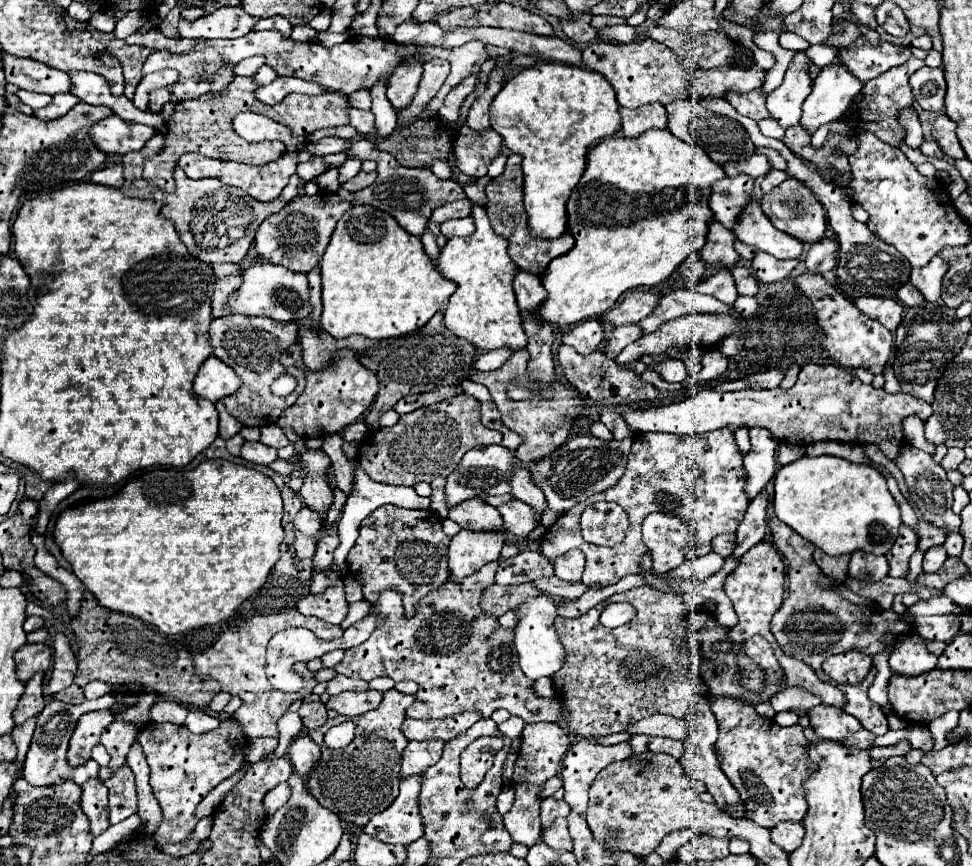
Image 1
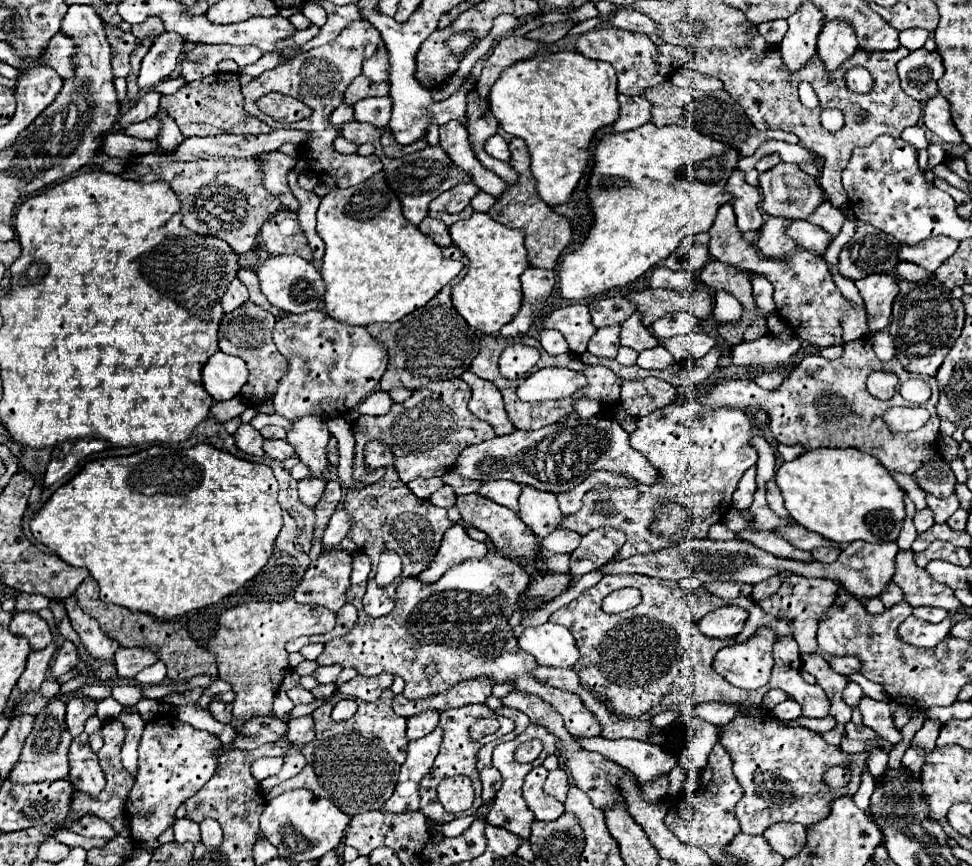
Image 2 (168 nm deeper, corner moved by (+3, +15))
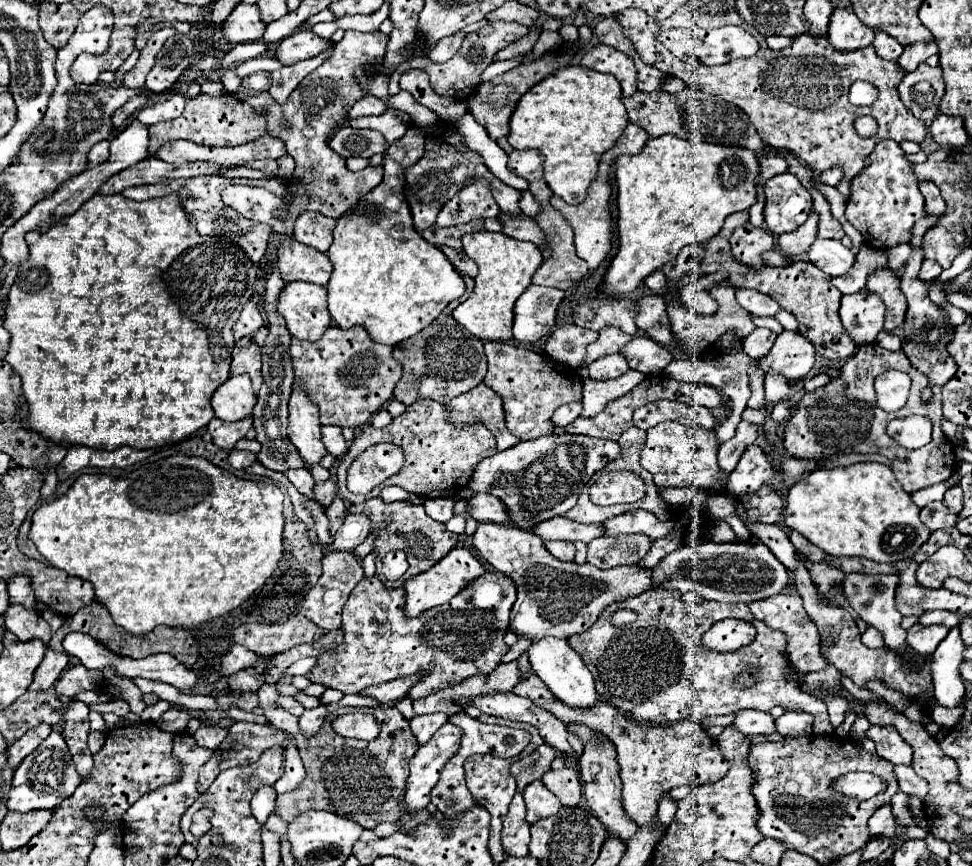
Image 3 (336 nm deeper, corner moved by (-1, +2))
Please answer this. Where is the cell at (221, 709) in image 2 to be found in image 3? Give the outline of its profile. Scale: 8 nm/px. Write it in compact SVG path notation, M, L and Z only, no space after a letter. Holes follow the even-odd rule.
M203 725L193 733L193 739L201 747L211 749L211 751L215 751L225 737L227 737L227 729L219 729L219 727L211 727L211 725Z

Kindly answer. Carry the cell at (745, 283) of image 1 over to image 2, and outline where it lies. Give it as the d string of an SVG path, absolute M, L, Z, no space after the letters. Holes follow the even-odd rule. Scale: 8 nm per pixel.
M711 260L705 268L703 268L703 282L707 286L711 286L713 290L727 290L731 292L742 306L747 310L753 308L755 300L753 300L751 274L749 272L739 272L737 268L731 268L727 264L719 264L717 260Z

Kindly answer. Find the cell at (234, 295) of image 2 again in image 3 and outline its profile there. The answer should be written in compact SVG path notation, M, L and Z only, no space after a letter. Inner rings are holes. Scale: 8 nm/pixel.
M249 301L249 303L243 307L243 313L241 313L239 321L233 325L235 341L239 341L239 339L243 339L243 337L247 337L247 335L251 335L251 333L255 333L255 331L259 331L263 325L265 325L265 321L263 321L257 305L255 305L253 301Z

